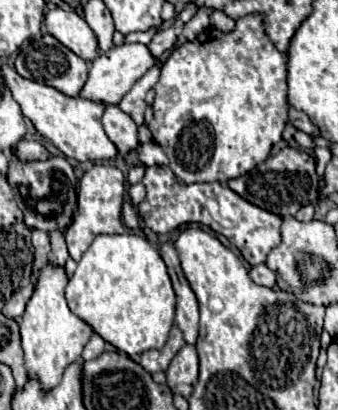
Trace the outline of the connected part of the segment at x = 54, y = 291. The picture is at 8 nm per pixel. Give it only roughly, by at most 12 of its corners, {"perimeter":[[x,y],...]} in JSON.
{"perimeter":[[46,265],[20,317],[24,367],[44,391],[94,333]]}

